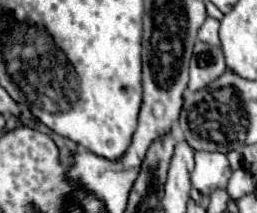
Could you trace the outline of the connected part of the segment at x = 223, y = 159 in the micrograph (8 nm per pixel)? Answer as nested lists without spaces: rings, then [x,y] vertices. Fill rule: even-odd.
[[[195,152],[195,170],[191,184],[205,196],[225,188],[231,178],[231,166],[227,156],[221,152]]]

